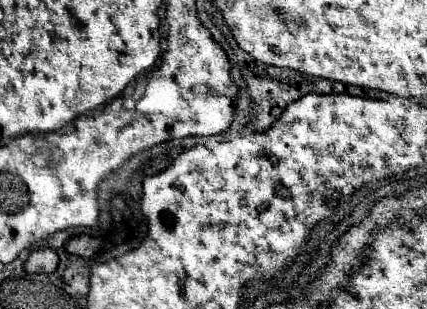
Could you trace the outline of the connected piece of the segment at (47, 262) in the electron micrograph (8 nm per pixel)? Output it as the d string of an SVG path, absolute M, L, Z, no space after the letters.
M40 248L40 250L34 250L24 268L28 274L36 274L36 272L54 272L58 266L58 254L52 250L52 248Z

